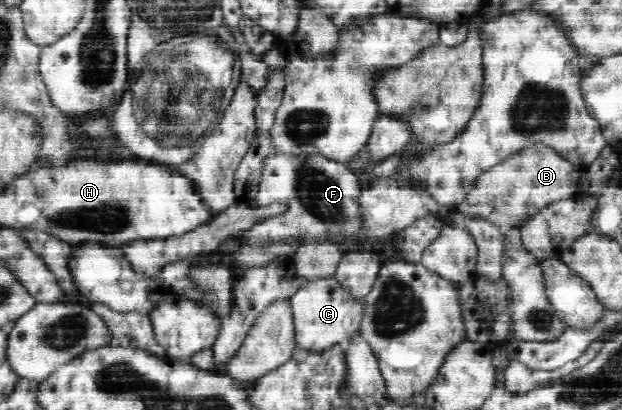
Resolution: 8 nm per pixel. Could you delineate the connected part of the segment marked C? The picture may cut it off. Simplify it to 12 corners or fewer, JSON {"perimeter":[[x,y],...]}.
{"perimeter":[[335,276],[290,298],[296,346],[357,337],[366,300]]}

